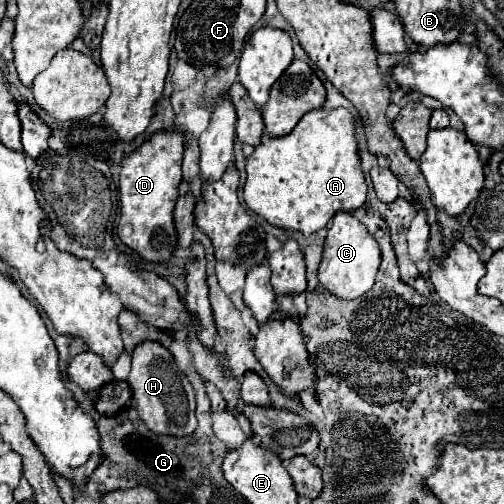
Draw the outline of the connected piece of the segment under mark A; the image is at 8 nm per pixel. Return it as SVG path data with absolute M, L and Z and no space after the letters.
M315 109L297 123L285 137L263 135L261 145L247 157L247 181L243 187L245 203L251 211L261 215L275 227L287 231L301 231L305 237L327 227L337 211L355 211L365 203L367 183L361 169L359 147L355 139L355 121L347 109Z

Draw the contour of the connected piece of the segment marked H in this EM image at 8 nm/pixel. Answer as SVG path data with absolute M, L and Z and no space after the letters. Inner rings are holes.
M145 341L135 347L133 367L127 383L133 389L135 407L139 411L141 421L155 435L171 435L171 437L189 437L197 427L195 419L195 395L189 379L177 369L173 355L157 341Z

